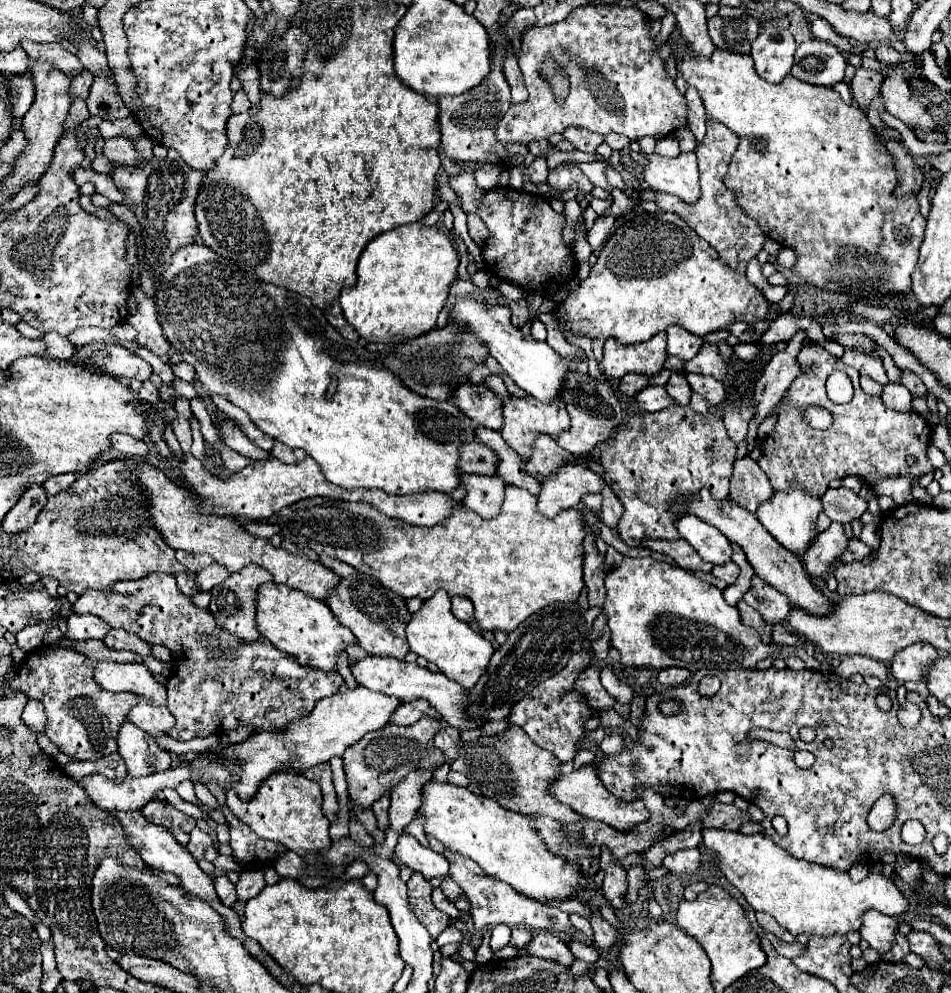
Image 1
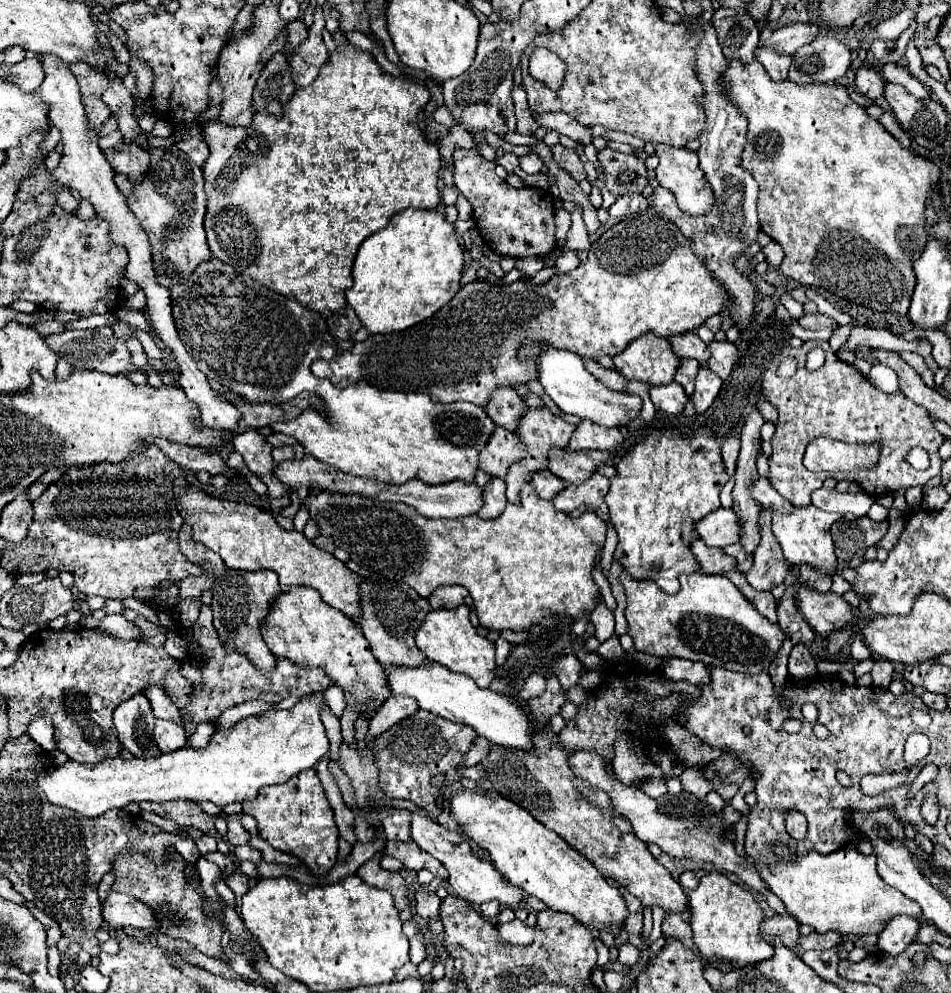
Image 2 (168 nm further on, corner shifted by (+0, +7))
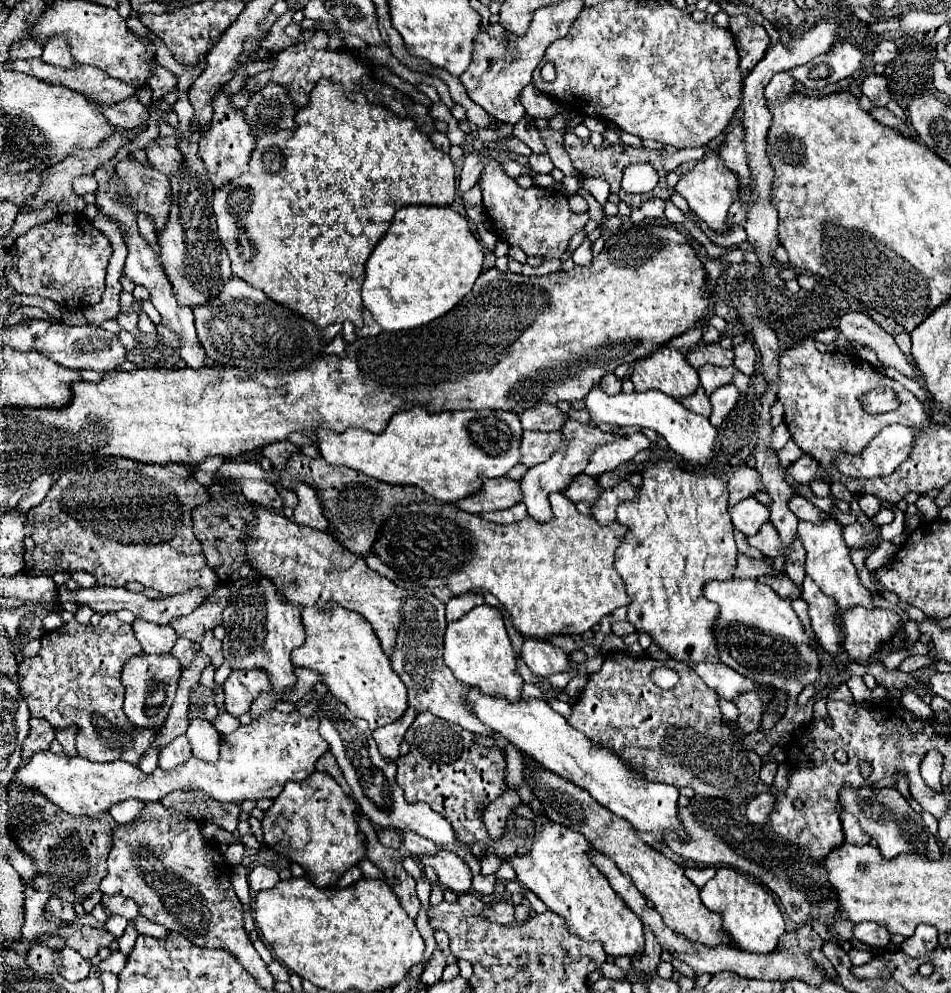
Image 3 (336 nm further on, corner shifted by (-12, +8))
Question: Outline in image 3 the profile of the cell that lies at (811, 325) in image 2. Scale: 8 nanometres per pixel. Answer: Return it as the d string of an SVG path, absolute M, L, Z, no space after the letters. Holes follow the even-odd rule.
M846 311L844 317L838 321L838 331L844 333L844 337L850 343L866 345L878 353L880 363L892 365L900 373L908 375L910 379L918 379L918 369L908 357L900 351L900 347L894 343L894 337L888 335L878 323L874 323L868 315L861 311Z

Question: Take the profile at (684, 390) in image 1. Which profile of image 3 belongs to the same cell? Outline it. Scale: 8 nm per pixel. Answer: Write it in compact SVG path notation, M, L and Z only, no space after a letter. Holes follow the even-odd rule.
M704 365L702 369L698 369L700 375L700 385L704 387L704 391L710 395L714 393L718 387L732 383L734 373L738 373L736 367L712 367L712 365Z

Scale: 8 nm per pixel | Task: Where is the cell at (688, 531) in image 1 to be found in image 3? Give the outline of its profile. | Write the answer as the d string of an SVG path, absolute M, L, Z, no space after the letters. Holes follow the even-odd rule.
M748 497L740 501L738 505L728 509L732 523L738 531L742 531L746 537L758 533L758 529L768 521L770 517L770 507L762 505L756 497Z

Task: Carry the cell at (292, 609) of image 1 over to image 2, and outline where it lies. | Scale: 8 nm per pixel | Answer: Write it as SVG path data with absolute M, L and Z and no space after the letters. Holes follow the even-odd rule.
M292 586L272 600L270 612L262 620L262 636L274 656L288 658L302 668L322 666L332 682L344 688L346 700L356 702L360 712L366 710L364 704L368 698L384 702L392 696L386 686L384 668L372 656L364 634L342 612L326 606L320 594L310 586Z

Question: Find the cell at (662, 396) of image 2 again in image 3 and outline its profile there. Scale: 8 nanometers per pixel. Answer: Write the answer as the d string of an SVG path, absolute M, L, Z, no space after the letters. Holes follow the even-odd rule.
M698 387L694 395L680 399L680 403L682 403L686 409L690 409L690 411L694 411L694 413L698 413L698 415L704 415L704 417L710 417L710 413L712 413L710 399L708 399L708 395L704 393L702 387Z

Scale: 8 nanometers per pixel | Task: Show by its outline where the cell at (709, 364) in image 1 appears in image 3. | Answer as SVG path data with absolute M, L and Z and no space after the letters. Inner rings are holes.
M744 341L742 345L734 347L734 367L740 369L744 375L752 375L756 367L756 351L752 341Z

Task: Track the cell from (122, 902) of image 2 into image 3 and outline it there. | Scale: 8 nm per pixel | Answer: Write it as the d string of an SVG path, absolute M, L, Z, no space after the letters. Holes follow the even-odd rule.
M110 895L104 903L108 907L108 911L112 915L120 915L126 917L128 921L134 921L138 917L138 905L134 905L134 901L122 897L122 895Z

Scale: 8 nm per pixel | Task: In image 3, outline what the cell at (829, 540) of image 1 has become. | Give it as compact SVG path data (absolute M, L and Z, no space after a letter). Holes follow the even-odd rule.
M812 577L804 579L804 591L802 599L810 603L810 619L812 619L812 629L820 641L820 647L830 653L838 655L842 649L842 639L844 631L838 627L840 625L840 613L834 599L824 595L818 585L814 585Z

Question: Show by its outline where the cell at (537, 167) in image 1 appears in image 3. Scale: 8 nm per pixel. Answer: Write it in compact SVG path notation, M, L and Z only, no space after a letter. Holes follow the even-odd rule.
M532 153L530 155L530 169L536 173L550 173L554 169L554 163L550 161L550 157L546 153L544 155Z

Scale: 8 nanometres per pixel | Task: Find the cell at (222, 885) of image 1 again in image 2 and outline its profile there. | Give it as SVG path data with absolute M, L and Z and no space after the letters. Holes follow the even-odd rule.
M234 872L234 874L226 876L226 884L234 892L236 898L242 898L248 892L248 876L244 876L244 874Z

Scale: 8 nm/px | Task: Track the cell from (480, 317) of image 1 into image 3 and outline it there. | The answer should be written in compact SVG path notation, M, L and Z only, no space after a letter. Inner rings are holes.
M598 385L590 389L586 395L586 409L590 411L590 417L596 425L610 423L618 427L648 427L660 433L670 449L682 457L690 467L710 467L714 459L714 441L716 441L717 429L712 423L682 407L676 399L664 395L662 391L644 391L644 393L618 393L618 395L606 395Z

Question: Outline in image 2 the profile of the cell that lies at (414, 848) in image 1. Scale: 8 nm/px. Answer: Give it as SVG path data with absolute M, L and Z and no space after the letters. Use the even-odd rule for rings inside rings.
M410 840L410 842L386 842L384 854L398 858L410 870L422 870L422 868L426 868L434 876L448 878L444 866L434 856L426 854L414 840Z

